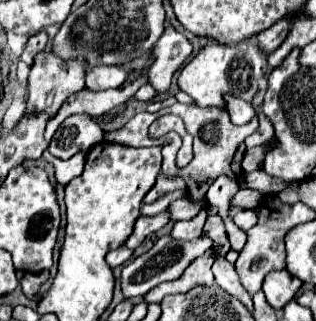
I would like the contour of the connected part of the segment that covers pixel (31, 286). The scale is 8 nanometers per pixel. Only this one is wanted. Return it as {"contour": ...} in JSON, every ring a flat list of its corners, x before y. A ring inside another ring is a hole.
{"contour":[[44,270,39,274,32,274,25,272,22,280,20,281,22,292,28,297,33,298,37,295,40,286,48,280,49,271]]}

